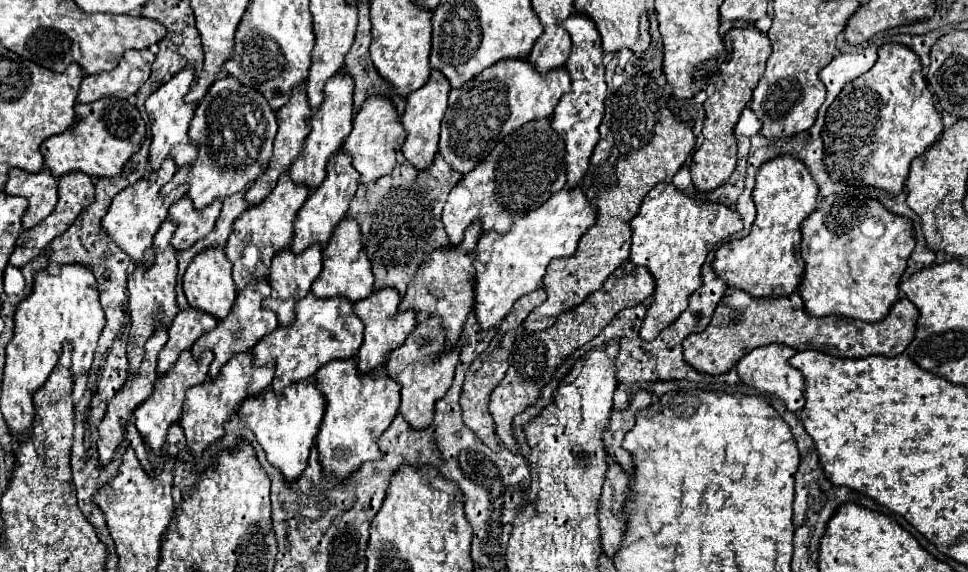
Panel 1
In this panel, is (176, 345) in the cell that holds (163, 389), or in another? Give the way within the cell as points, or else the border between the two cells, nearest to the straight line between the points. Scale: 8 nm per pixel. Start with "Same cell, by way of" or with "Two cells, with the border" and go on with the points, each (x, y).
Two cells, with the border (159, 376), (165, 375), (174, 366), (174, 363), (176, 363), (182, 351), (185, 351), (186, 349), (191, 350)

